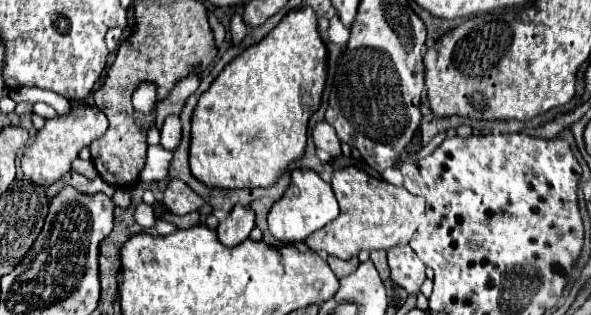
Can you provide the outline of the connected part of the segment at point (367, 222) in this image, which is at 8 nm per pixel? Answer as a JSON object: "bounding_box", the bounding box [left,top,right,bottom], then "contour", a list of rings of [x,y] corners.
{"bounding_box":[305,167,425,259],"contour":[[[355,167],[337,169],[333,173],[331,187],[341,207],[341,213],[335,220],[305,239],[305,245],[311,251],[323,253],[323,255],[351,259],[363,249],[387,251],[393,245],[405,245],[417,231],[419,219],[425,211],[425,201],[421,197],[411,195],[405,187],[393,187],[383,179],[375,179]]]}

